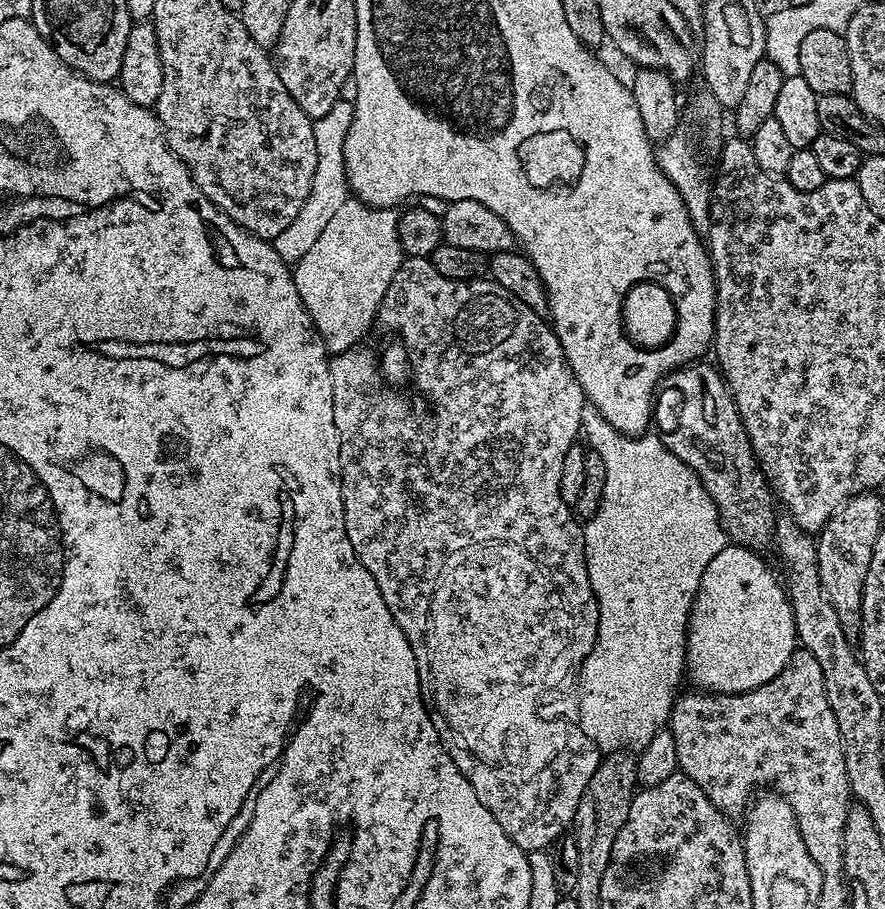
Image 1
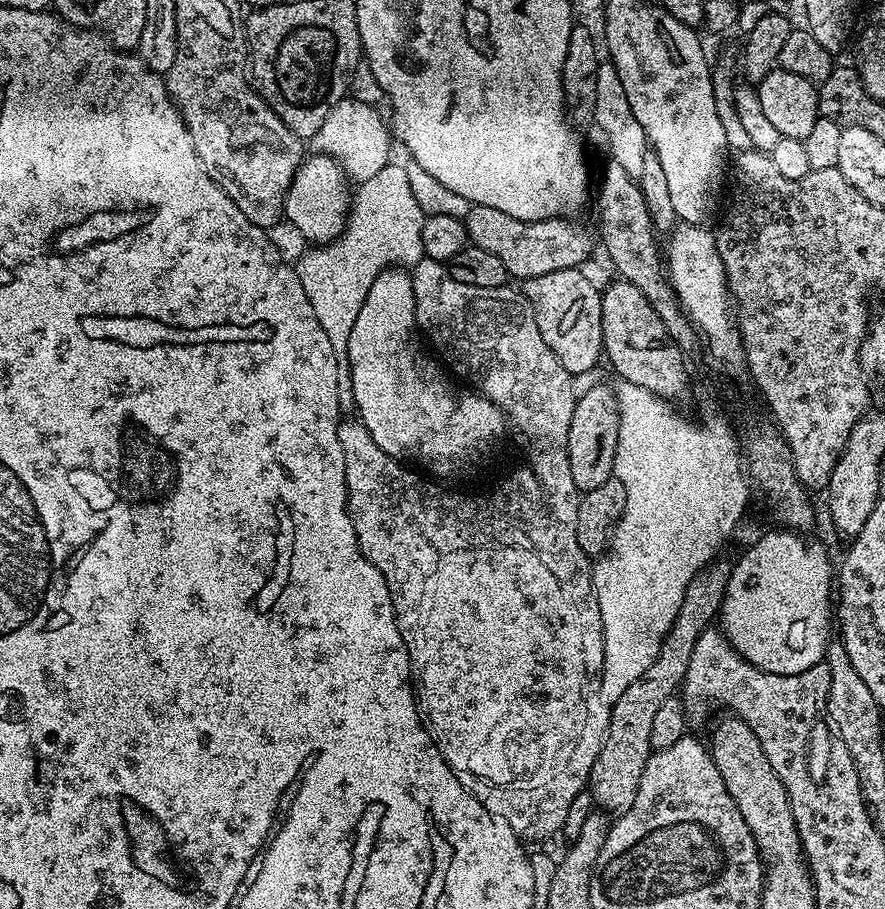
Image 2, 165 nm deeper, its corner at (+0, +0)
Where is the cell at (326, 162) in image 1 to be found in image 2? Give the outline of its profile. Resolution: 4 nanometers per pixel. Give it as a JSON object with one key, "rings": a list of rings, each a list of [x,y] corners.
{"rings":[[[351,98],[339,100],[330,110],[326,122],[318,126],[318,130],[310,138],[315,151],[322,156],[328,156],[340,164],[340,169],[349,181],[361,184],[373,174],[378,174],[393,159],[392,144],[394,136],[390,124],[385,117],[380,116],[377,105],[366,105],[364,102]]]}

